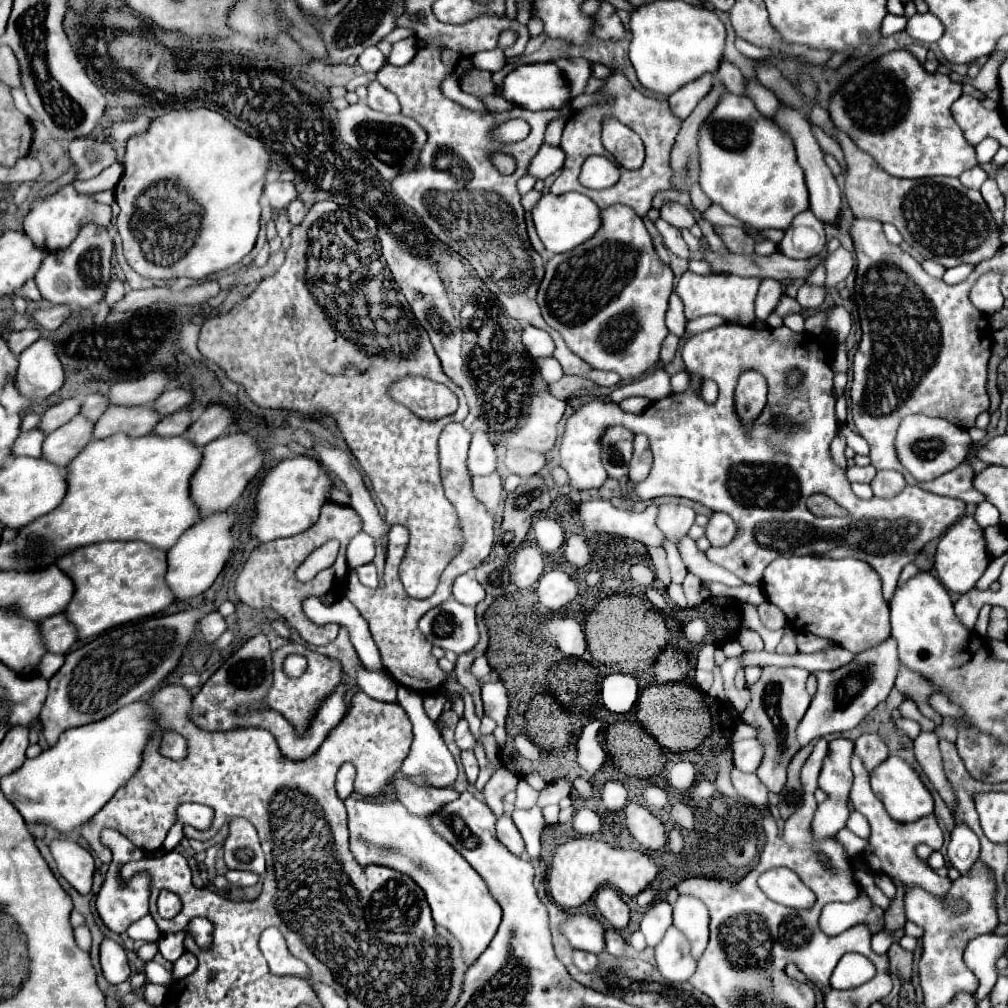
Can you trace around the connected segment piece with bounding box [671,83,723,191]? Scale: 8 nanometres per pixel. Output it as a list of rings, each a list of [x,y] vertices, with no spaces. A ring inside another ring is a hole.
[[[715,83],[711,93],[701,99],[701,103],[695,107],[695,111],[683,121],[683,127],[679,131],[677,143],[671,151],[671,167],[675,171],[673,183],[679,191],[689,191],[693,181],[699,179],[699,163],[697,163],[697,127],[705,121],[709,111],[713,111],[719,95],[721,95],[721,83]]]

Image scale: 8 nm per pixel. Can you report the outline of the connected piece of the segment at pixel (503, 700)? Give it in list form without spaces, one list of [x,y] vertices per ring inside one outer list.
[[[497,679],[497,681],[483,683],[481,693],[483,693],[485,715],[495,719],[497,725],[505,725],[507,711],[509,711],[509,699],[507,699],[507,691],[505,691],[503,681]]]

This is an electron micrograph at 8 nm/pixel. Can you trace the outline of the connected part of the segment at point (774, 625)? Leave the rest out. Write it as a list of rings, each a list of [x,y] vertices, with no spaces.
[[[763,601],[763,603],[757,607],[757,611],[759,611],[759,617],[761,617],[763,625],[769,627],[769,629],[783,629],[785,623],[787,623],[785,613],[783,613],[777,605],[773,605],[773,603],[769,603],[769,601]]]

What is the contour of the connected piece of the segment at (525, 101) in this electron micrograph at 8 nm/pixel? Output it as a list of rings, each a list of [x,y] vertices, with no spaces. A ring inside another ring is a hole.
[[[551,61],[521,65],[505,77],[501,87],[501,95],[521,107],[529,107],[529,111],[541,109],[561,109],[571,101],[571,93],[567,81],[559,67]]]

